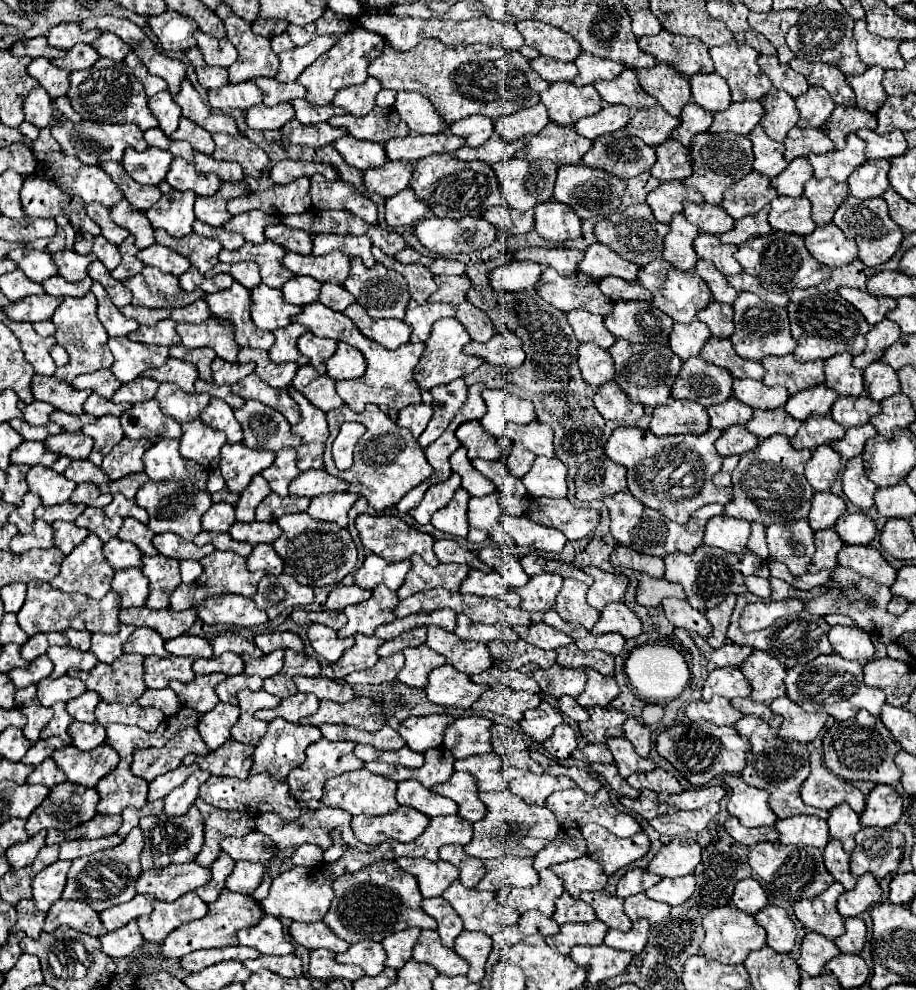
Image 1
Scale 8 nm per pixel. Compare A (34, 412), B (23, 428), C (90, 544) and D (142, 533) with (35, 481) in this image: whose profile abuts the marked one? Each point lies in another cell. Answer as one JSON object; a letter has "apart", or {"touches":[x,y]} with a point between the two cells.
{"A":"apart","B":"apart","C":"apart","D":"apart"}

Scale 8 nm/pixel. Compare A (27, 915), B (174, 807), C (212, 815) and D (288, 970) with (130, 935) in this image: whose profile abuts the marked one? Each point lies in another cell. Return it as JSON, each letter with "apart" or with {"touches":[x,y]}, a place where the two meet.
{"A":"apart","B":"apart","C":"apart","D":"apart"}

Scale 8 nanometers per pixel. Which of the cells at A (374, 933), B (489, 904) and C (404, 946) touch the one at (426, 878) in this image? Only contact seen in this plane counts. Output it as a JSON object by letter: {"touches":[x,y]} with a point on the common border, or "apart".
{"A":{"touches":[412,875]},"B":{"touches":[448,886]},"C":"apart"}

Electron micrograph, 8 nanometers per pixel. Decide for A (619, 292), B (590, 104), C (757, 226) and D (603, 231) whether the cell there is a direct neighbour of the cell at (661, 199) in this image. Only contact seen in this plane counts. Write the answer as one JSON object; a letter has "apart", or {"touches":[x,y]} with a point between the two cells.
{"A":"apart","B":"apart","C":"apart","D":{"touches":[654,216]}}

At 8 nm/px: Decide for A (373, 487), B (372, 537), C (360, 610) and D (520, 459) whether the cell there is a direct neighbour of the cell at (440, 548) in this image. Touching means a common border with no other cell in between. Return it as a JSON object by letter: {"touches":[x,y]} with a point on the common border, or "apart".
{"A":"apart","B":{"touches":[434,552]},"C":"apart","D":"apart"}

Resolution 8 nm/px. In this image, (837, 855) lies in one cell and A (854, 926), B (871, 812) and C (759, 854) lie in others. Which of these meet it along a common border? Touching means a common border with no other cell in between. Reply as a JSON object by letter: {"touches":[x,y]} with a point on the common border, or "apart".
{"A":"apart","B":"apart","C":{"touches":[826,866]}}

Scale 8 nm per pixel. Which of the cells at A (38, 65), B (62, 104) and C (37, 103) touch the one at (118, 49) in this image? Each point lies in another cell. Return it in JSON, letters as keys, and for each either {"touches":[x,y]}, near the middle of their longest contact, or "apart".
{"A":"apart","B":"apart","C":"apart"}

